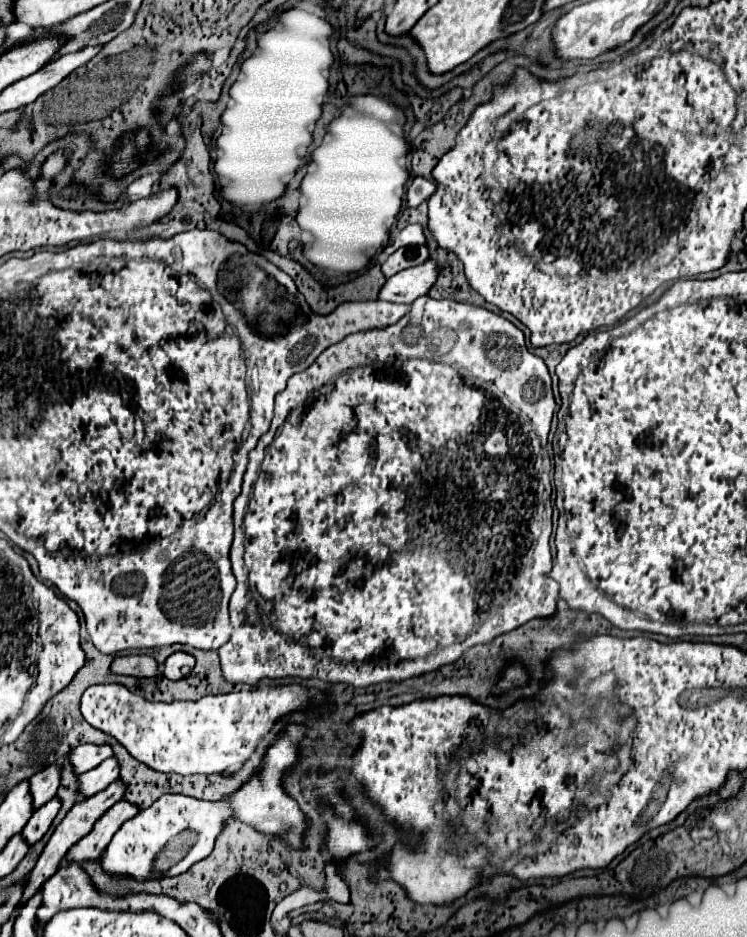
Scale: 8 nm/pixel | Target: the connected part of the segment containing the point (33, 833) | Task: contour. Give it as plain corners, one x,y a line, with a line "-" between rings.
53,798
51,802
47,802
43,808
39,808
39,812
33,812
33,816
29,818
29,822
23,828
23,840
33,846
37,840
41,840
45,836
45,832
49,830
53,818
57,816
57,810
61,808
59,798

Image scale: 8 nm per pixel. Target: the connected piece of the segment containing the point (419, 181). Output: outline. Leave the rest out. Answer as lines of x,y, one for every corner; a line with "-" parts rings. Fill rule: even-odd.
415,176
411,180
411,186
407,188
407,204
411,208
419,206
421,202
425,202
431,194
435,192
435,184
423,176

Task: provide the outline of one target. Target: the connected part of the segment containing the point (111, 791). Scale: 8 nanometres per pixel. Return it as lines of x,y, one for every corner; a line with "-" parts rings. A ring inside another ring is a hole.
119,780
117,782
113,782
113,784
109,784
103,792
99,792
99,794
95,794
95,796
91,796
91,798
87,798
87,800
83,800
83,802
77,802
69,812
67,812
67,816
63,818
63,822
55,828
55,832
53,832
53,836
51,836
51,840
47,842
47,846
45,846
45,850
43,850
43,854
39,856
39,860
37,860
37,864
35,864
35,868
31,870
31,874
27,876
27,882
25,882
25,888
23,888
23,896
21,896
21,900
19,900
19,904
25,904
31,896
35,896
35,892
39,892
39,888
41,888
41,884
45,882
45,880
49,880
57,870
59,870
59,864
61,864
61,860
63,860
63,856
69,852
69,848
73,846
73,844
77,844
83,836
87,836
91,830
93,830
93,826
95,826
95,822
115,804
115,802
119,802
123,798
123,786
119,784

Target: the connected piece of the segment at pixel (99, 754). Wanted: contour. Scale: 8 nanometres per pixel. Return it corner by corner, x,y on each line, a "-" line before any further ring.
81,744
71,750
69,754
69,764
73,774
85,774
93,768
97,768
105,758
111,758
113,752
109,746
91,746
91,744

